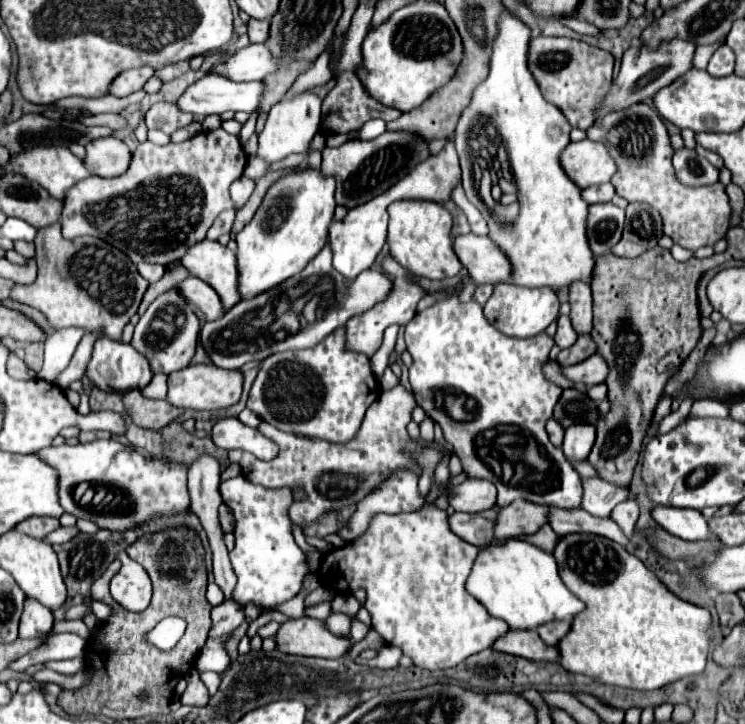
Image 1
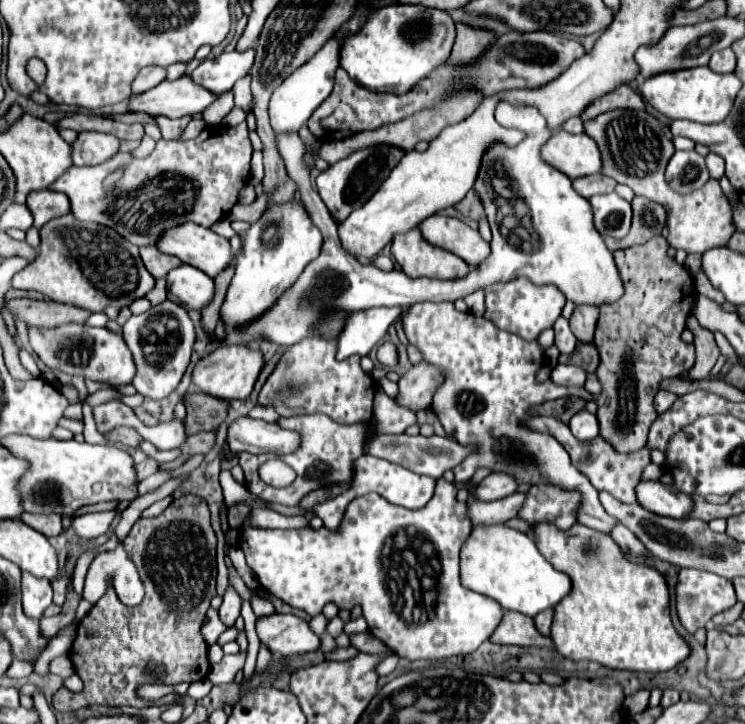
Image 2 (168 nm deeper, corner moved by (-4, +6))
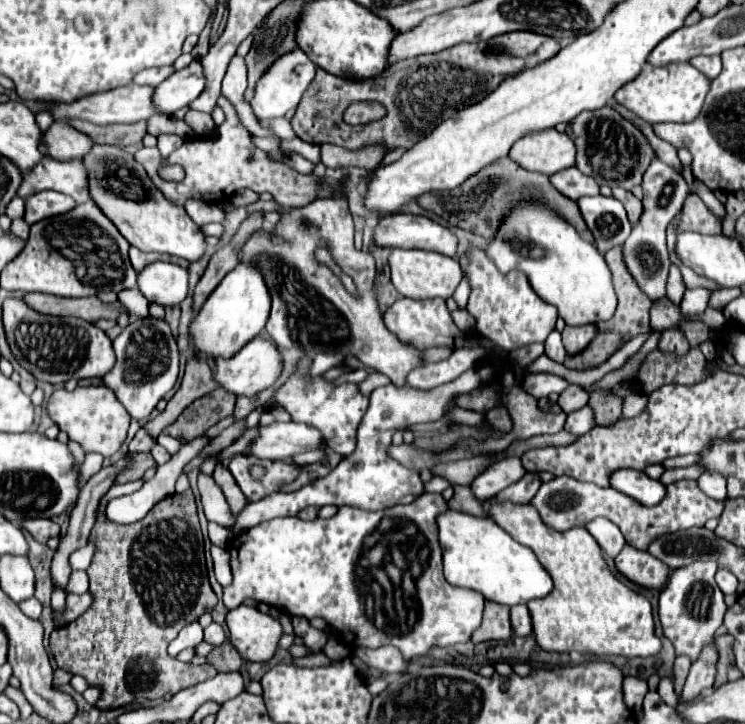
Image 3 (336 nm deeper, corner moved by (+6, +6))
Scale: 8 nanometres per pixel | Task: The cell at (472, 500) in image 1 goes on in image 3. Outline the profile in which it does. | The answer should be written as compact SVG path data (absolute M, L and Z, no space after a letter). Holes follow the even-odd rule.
M516 456L504 458L500 462L492 464L484 474L480 474L472 482L472 492L478 500L488 500L490 496L498 494L506 486L518 482L524 474L526 474L526 470L524 470L520 458L516 458Z

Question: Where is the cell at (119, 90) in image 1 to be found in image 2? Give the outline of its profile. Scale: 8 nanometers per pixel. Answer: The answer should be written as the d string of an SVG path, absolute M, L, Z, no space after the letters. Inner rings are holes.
M146 66L138 72L136 80L132 82L132 94L142 94L154 86L158 86L166 76L166 70L160 66Z

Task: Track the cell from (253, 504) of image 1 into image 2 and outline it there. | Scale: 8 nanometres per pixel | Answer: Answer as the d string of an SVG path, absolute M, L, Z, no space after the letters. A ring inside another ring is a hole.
M438 478L434 496L422 510L400 508L378 494L360 496L350 502L336 532L330 532L325 526L284 530L244 524L240 530L240 548L262 588L282 598L292 608L300 608L310 616L316 616L328 602L348 610L352 610L354 604L360 604L368 630L398 656L408 660L464 656L474 652L492 636L504 614L496 600L460 584L460 550L472 532L472 524L466 514L466 504L456 500L456 490L458 488L454 484Z

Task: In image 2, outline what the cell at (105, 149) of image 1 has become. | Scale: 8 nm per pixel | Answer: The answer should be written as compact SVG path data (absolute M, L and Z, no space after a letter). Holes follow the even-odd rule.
M80 132L72 144L72 160L76 166L100 164L112 158L120 148L120 140L102 132Z

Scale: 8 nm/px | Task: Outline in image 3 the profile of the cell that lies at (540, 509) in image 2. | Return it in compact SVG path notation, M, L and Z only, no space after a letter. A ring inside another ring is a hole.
M560 476L560 478L554 478L552 482L542 484L530 504L538 510L544 524L560 532L576 528L576 526L586 526L586 522L598 516L608 518L622 530L626 544L638 550L646 550L656 536L672 534L672 532L686 530L692 526L700 528L706 524L706 520L720 518L724 510L724 502L716 502L708 498L704 492L700 492L694 480L672 482L666 486L666 502L660 502L658 506L642 506L640 502L634 502L634 498L626 498L626 494L614 488L600 488L594 484L578 482L570 476Z

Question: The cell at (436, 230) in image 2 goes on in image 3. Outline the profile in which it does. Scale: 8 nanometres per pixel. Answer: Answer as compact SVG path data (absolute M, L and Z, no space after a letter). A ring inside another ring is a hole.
M394 214L380 218L374 228L374 244L388 248L420 248L430 252L442 252L444 256L456 256L456 236L432 222L426 216Z

